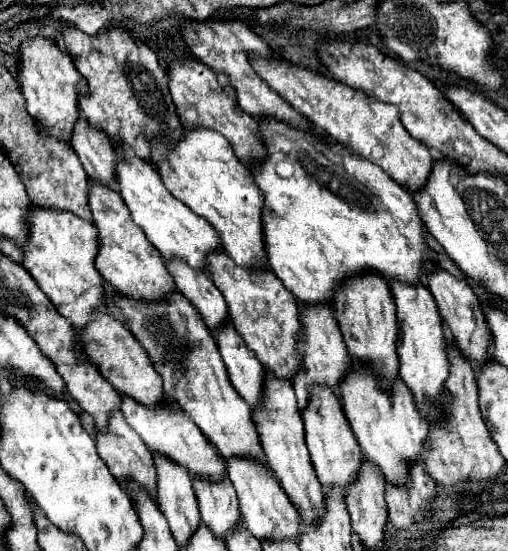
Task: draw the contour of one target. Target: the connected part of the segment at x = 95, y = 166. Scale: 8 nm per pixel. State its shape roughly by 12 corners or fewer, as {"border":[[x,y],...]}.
{"border":[[79,118],[71,144],[93,184],[117,186],[117,156]]}

